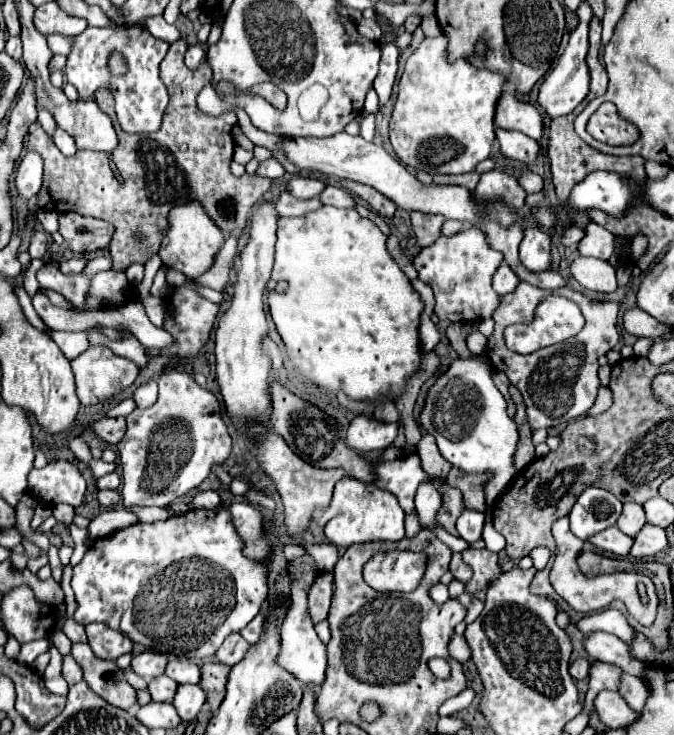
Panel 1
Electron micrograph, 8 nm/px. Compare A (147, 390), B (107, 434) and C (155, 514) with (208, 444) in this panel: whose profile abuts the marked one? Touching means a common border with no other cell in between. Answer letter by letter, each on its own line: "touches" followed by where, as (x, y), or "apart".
A: touches (156, 399)
B: touches (124, 433)
C: touches (149, 506)

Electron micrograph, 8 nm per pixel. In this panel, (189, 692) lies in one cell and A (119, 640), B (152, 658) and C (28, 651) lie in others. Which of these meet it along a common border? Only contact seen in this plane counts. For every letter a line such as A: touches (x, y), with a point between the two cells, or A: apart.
A: apart
B: apart
C: apart

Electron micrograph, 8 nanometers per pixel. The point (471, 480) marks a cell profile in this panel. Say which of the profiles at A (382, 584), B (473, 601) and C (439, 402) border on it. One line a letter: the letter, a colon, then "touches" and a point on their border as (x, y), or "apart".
A: apart
B: apart
C: touches (478, 473)

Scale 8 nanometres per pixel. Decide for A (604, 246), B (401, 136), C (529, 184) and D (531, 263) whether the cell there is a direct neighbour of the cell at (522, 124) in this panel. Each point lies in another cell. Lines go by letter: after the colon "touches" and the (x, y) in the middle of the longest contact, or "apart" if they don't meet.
A: apart
B: touches (495, 108)
C: apart
D: apart

